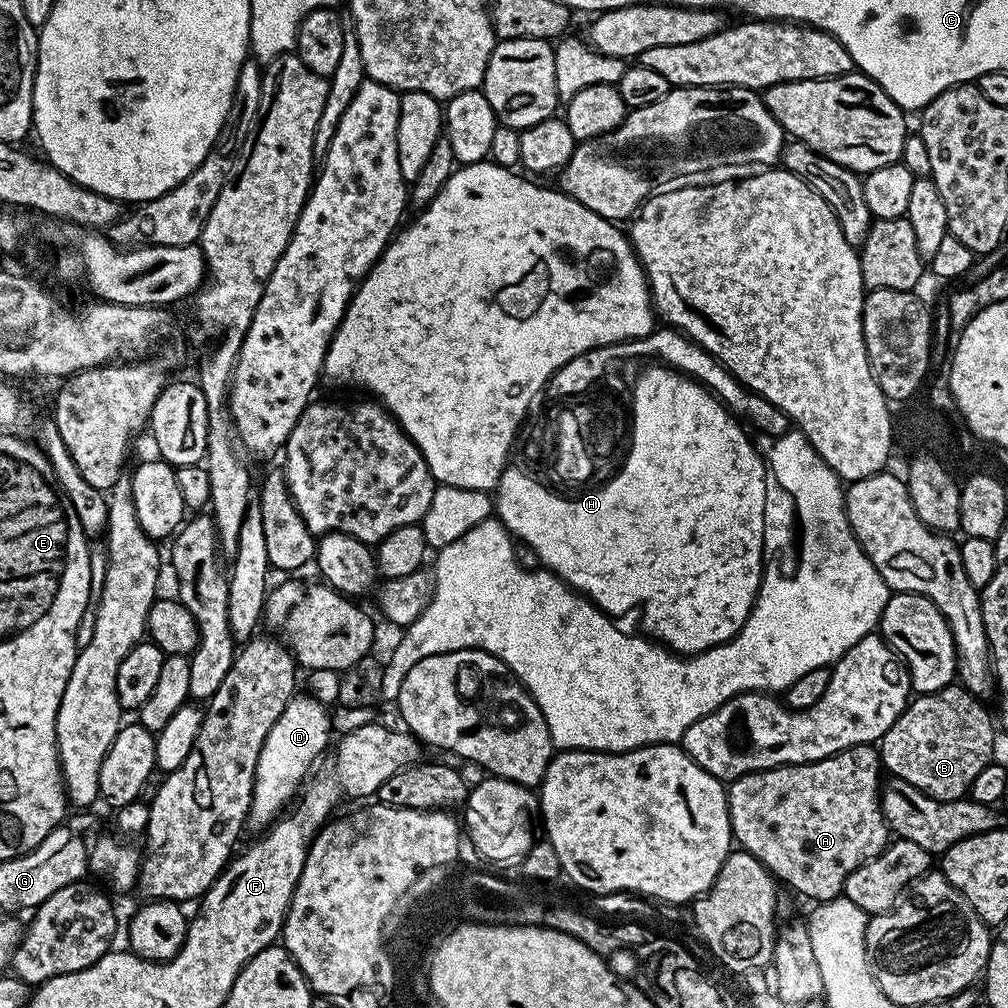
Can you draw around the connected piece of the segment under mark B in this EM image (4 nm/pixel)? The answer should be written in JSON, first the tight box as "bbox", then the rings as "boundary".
{"bbox":[878,682,998,800],"boundary":[[[956,682],[947,684],[945,688],[938,690],[937,692],[926,692],[917,695],[915,699],[909,703],[908,707],[904,709],[904,713],[900,715],[899,718],[894,722],[894,726],[890,726],[890,730],[886,730],[886,734],[880,737],[878,741],[878,751],[880,753],[880,763],[882,765],[883,771],[887,773],[889,777],[895,778],[897,780],[905,780],[910,786],[914,786],[919,792],[926,794],[935,800],[965,799],[965,797],[971,793],[974,778],[978,778],[980,771],[986,770],[986,766],[990,763],[993,763],[994,760],[992,751],[994,751],[996,748],[996,732],[998,733],[998,728],[994,723],[993,713],[991,716],[991,714],[988,713],[986,709],[984,709],[984,704],[985,701],[983,699],[973,696],[967,688]]]}

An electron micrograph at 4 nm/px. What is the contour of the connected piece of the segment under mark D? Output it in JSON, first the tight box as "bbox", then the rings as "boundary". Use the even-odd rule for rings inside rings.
{"bbox":[247,694,334,825],"boundary":[[[297,694],[290,702],[286,702],[286,710],[282,710],[278,722],[274,722],[270,734],[266,734],[262,754],[258,754],[252,808],[247,818],[249,825],[271,825],[297,799],[306,777],[313,771],[317,761],[325,755],[333,739],[334,720],[328,717],[328,712],[329,709],[324,703],[316,700],[311,694]]]}

